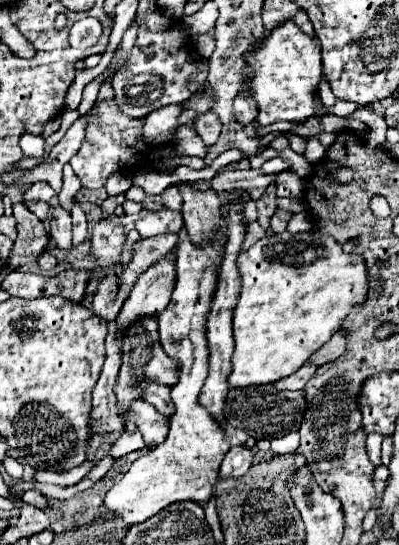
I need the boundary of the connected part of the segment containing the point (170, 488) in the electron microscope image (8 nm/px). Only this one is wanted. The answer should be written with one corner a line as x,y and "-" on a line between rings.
217,229
213,237
205,239
201,245
181,239
181,249
177,249
177,285
169,307
159,315
159,337
163,351
171,359
177,359
177,383
171,385
171,401
175,411
169,417
169,435
161,445
141,455
107,491
103,501
105,509
115,513
117,519
123,519
127,525
147,521
153,517
153,513
159,513
163,507
175,501
205,503
213,495
221,459
231,447
219,423
215,423
197,401
209,373
207,317
213,307
225,241
225,229

